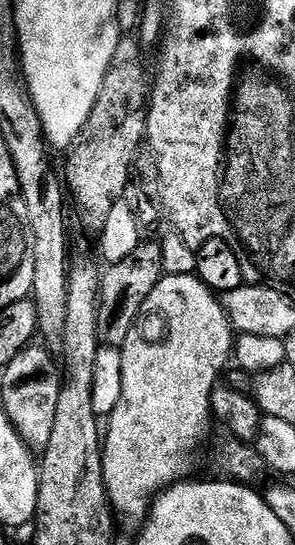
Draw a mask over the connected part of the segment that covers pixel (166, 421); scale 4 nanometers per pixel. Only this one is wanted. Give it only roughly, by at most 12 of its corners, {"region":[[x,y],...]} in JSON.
{"region":[[164,274],[120,347],[108,503],[136,524],[184,481],[233,329]]}

